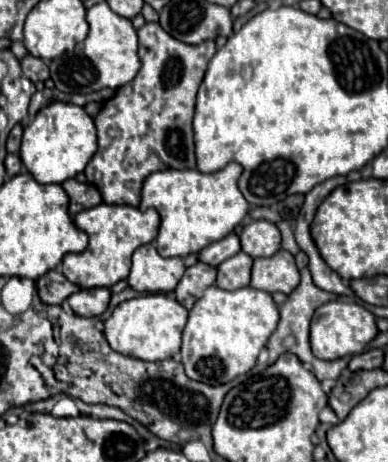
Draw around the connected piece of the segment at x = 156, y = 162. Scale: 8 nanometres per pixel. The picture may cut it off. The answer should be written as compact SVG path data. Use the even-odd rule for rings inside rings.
M147 22L139 32L139 58L141 70L135 80L117 88L115 94L103 102L103 108L95 116L99 150L91 158L85 168L85 176L91 184L95 184L103 196L105 204L127 204L137 206L141 196L143 180L157 170L167 168L195 168L195 152L193 152L193 110L195 110L195 94L207 70L211 56L215 54L215 42L207 40L201 44L183 44L167 34L159 22Z

